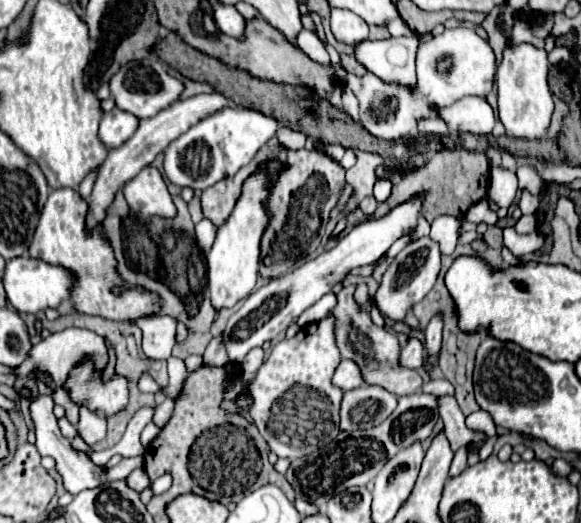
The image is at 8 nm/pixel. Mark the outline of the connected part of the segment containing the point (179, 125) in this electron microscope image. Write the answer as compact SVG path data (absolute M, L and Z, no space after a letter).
M210 92L210 94L198 94L198 96L190 96L186 100L178 100L172 106L160 110L160 114L140 120L140 126L136 130L136 134L124 142L124 146L118 146L116 150L112 150L106 158L106 162L100 166L92 194L88 198L88 218L86 218L86 226L88 230L92 230L92 226L100 226L106 218L106 210L110 208L114 194L118 190L122 190L122 186L132 180L144 166L152 164L152 160L164 152L164 148L176 140L180 134L184 134L190 126L194 126L196 122L200 122L202 118L206 118L208 114L214 114L216 110L222 110L224 106L232 106L232 102L220 94L220 92Z

